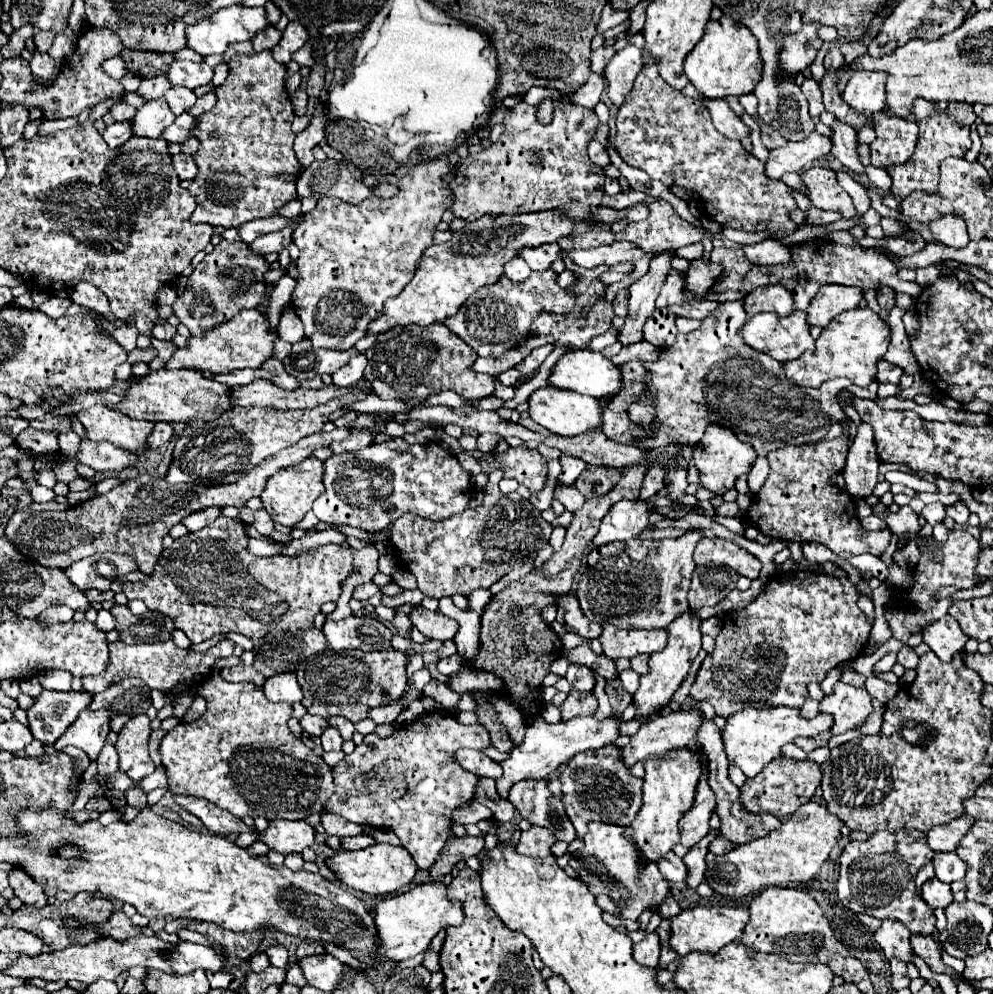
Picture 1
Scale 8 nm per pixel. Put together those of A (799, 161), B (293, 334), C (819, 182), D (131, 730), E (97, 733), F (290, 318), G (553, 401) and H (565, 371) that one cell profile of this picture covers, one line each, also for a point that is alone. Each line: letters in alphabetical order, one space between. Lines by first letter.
A
B F
C
D
E
G
H

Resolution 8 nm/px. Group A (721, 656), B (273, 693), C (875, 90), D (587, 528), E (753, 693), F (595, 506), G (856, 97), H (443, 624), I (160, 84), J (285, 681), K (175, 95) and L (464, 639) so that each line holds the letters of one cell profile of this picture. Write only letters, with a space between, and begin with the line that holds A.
A E
B J
C G
D F
H
I
K
L

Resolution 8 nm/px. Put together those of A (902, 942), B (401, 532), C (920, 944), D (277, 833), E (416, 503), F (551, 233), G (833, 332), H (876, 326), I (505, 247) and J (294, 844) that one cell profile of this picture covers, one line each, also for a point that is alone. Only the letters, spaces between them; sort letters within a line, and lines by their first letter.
A
B
C
D J
E
F I
G H

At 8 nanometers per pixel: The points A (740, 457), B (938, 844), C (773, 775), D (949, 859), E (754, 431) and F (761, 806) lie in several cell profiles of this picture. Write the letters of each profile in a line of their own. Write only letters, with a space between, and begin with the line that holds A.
A
B
C F
D
E

